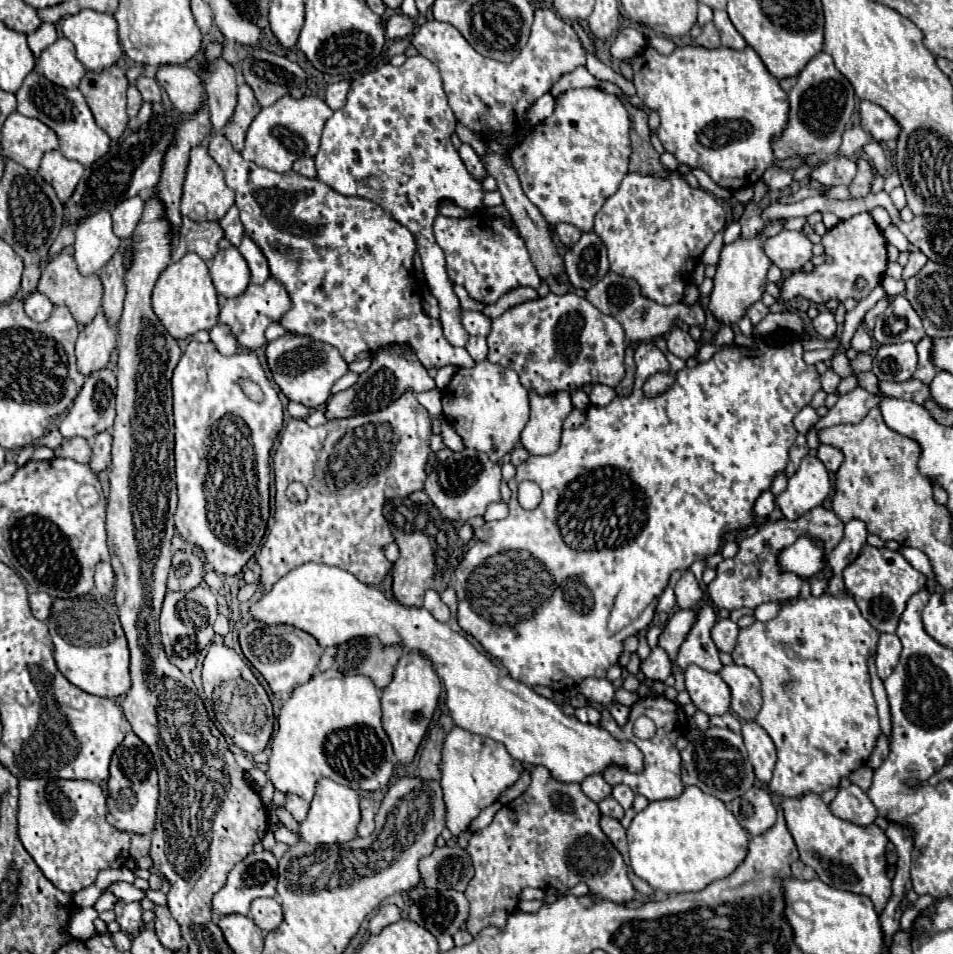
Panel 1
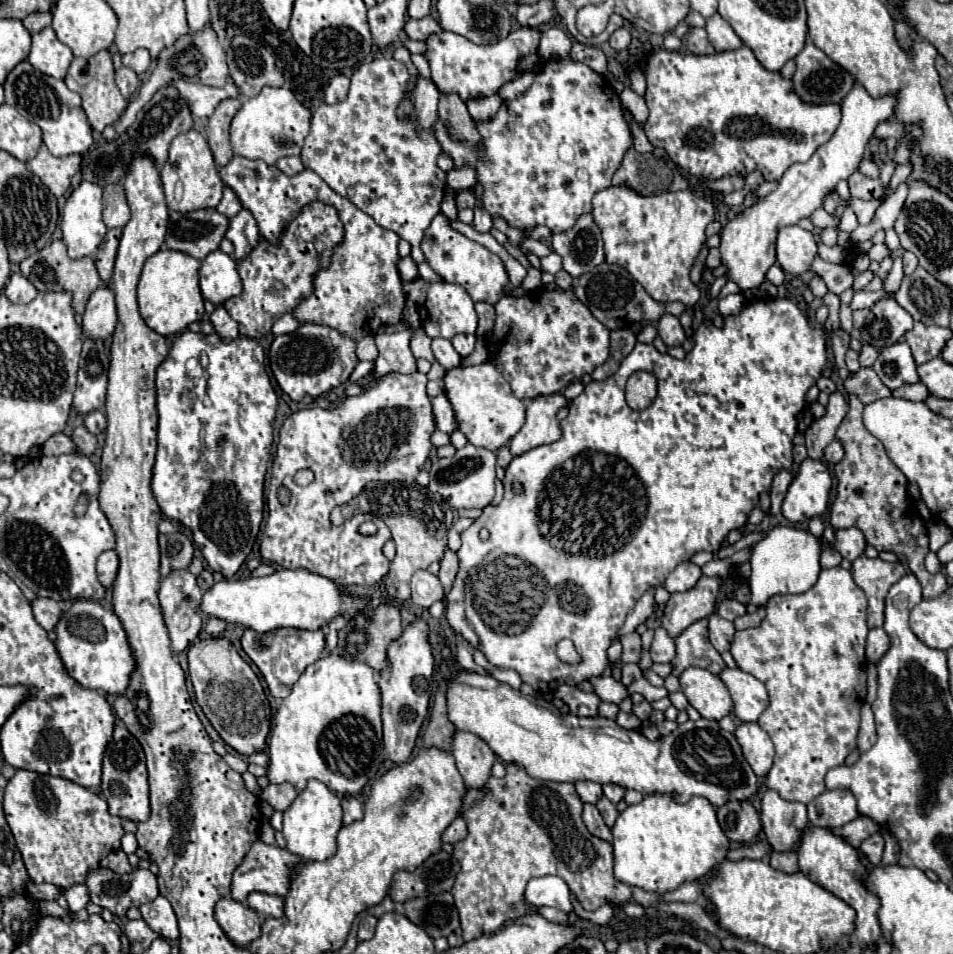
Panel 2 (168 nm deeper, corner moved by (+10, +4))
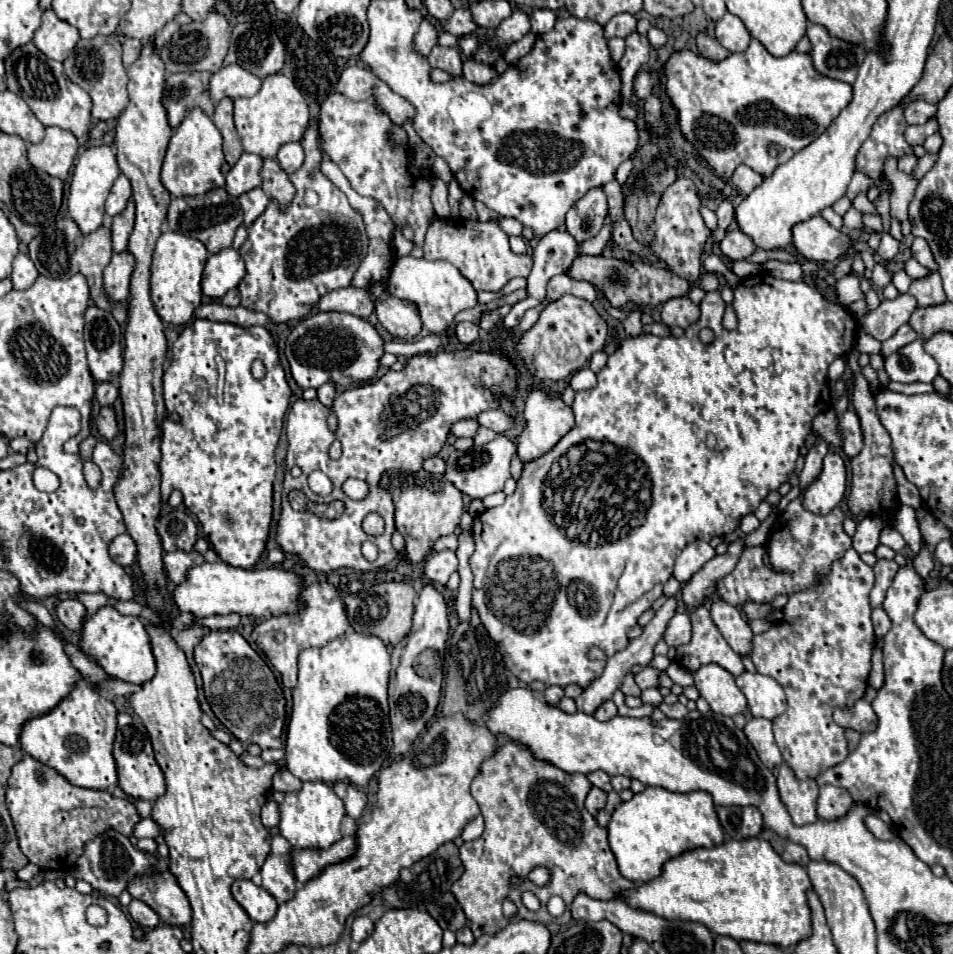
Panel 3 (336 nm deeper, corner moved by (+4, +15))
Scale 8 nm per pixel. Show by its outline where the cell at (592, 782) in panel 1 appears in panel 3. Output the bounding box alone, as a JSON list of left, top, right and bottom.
[586,771,612,791]

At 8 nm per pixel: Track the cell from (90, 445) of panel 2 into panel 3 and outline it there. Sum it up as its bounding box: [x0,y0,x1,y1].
[96,407,118,441]

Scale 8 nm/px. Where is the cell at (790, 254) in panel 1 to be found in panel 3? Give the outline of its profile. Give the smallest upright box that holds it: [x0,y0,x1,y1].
[792,215,850,263]

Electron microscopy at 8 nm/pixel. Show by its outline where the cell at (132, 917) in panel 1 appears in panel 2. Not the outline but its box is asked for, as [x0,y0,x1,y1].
[86,866,158,918]

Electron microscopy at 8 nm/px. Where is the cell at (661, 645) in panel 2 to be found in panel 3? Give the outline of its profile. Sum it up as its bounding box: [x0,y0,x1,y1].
[664,613,690,647]

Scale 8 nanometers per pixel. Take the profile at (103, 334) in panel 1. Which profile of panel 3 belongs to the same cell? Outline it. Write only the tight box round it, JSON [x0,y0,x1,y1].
[104,251,134,303]

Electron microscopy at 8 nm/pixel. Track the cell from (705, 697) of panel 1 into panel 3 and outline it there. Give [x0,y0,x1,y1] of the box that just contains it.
[694,663,746,717]

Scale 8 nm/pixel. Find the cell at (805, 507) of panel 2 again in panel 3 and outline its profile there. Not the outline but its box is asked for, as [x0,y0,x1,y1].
[802,453,846,515]

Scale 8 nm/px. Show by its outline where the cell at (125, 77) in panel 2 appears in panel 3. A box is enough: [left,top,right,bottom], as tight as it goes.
[122,39,142,69]

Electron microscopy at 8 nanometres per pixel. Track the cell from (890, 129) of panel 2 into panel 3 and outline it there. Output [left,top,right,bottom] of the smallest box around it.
[904,101,936,125]

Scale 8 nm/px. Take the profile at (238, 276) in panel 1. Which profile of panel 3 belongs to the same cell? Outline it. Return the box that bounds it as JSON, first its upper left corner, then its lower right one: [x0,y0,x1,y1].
[202,247,246,299]

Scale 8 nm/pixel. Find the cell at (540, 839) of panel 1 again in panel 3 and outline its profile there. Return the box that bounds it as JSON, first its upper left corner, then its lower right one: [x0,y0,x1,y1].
[452,741,638,937]

